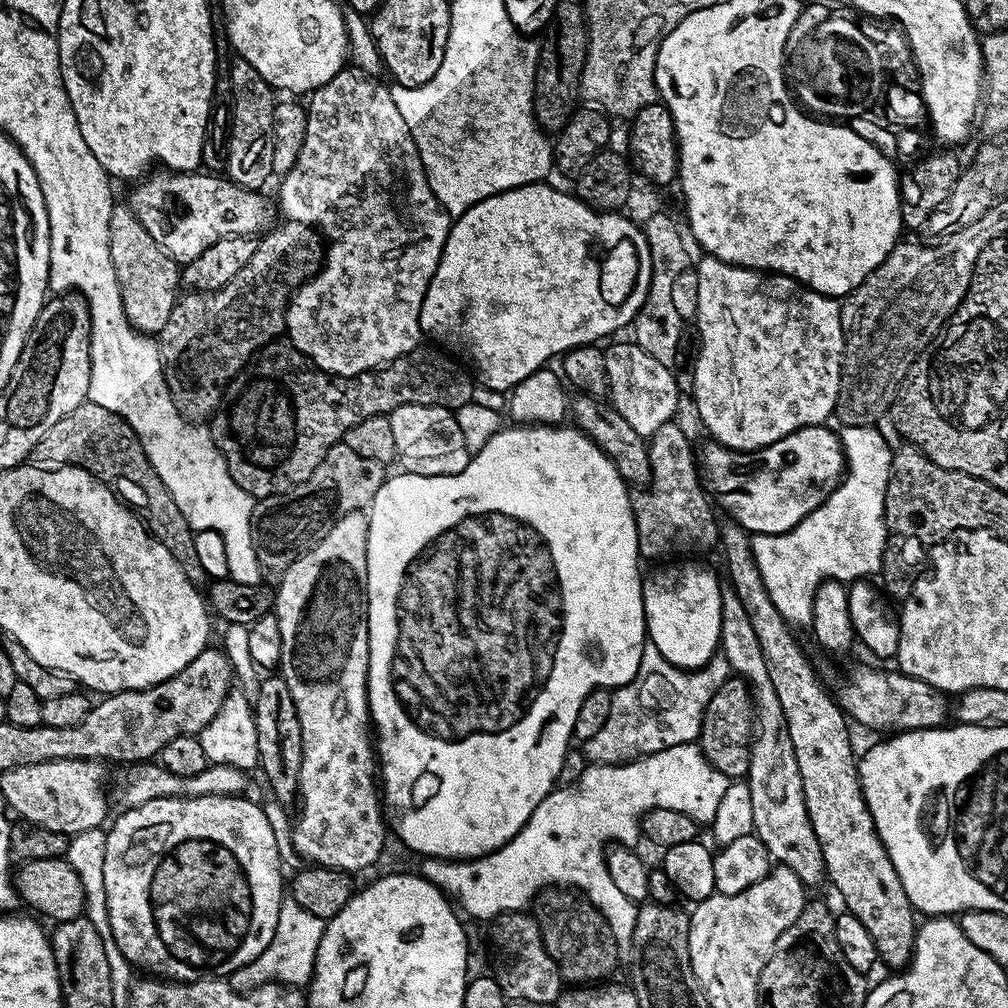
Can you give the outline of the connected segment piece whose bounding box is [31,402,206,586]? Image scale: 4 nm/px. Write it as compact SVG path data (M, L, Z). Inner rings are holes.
M91 402L80 404L78 410L70 410L62 422L54 422L54 426L42 434L31 459L40 466L87 468L143 520L144 527L162 542L162 546L166 546L166 550L170 550L174 562L182 566L192 584L200 586L205 583L202 562L198 562L198 553L194 551L196 532L186 522L182 510L178 510L178 502L174 502L170 490L166 490L166 482L158 478L158 470L150 466L150 458L146 458L140 437L121 416L106 410L106 406Z

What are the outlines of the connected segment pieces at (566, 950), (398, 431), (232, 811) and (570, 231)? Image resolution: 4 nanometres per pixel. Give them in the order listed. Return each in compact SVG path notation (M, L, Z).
M546 888L536 893L534 915L540 927L542 942L558 966L561 981L568 983L569 980L572 986L592 986L588 984L606 979L615 970L622 949L606 918L589 902L587 896L570 888Z
M407 404L389 412L388 421L394 433L394 448L399 467L405 472L423 476L453 476L466 470L470 453L453 409L429 404Z
M213 794L151 800L137 808L121 811L112 828L107 829L106 906L110 914L110 930L114 930L114 942L118 942L118 950L122 950L129 964L137 969L145 968L148 971L145 973L155 974L169 982L227 978L242 966L254 962L254 958L270 946L270 938L274 938L274 930L278 926L280 906L286 896L286 880L280 877L280 844L263 810L261 805L244 799L243 795Z
M548 182L539 184L523 184L517 188L506 190L502 194L494 194L466 210L466 214L455 217L448 229L448 237L440 255L438 266L434 270L434 278L426 290L426 298L420 311L420 330L429 341L439 342L445 349L453 353L461 352L472 359L474 367L480 371L479 383L494 391L507 393L516 384L522 382L530 374L549 363L551 356L557 358L585 346L595 345L603 336L612 336L619 328L624 328L635 321L640 308L646 302L652 277L650 262L650 246L646 242L646 234L639 223L620 216L619 211L602 212L585 204L579 196L571 191L563 192L560 188L551 188Z

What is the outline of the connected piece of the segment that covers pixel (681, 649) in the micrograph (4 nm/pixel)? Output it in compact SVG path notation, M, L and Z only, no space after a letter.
M668 562L656 566L652 573L643 577L644 626L649 641L656 644L666 662L683 670L705 668L720 648L720 627L722 626L722 580L708 568L692 562Z

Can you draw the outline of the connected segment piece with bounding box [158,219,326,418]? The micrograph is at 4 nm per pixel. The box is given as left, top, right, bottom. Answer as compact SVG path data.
M285 219L259 237L254 254L250 254L250 262L246 262L246 266L242 266L242 270L238 270L238 274L234 274L226 286L213 292L188 290L177 299L174 310L170 310L170 318L166 318L166 326L162 326L158 334L158 343L160 360L164 363L164 381L168 383L172 401L185 417L208 418L215 413L232 379L244 371L244 365L264 345L273 343L279 337L276 335L285 331L283 319L268 320L268 303L283 309L290 299L290 293L320 271L325 255L326 244L317 229L310 224Z

